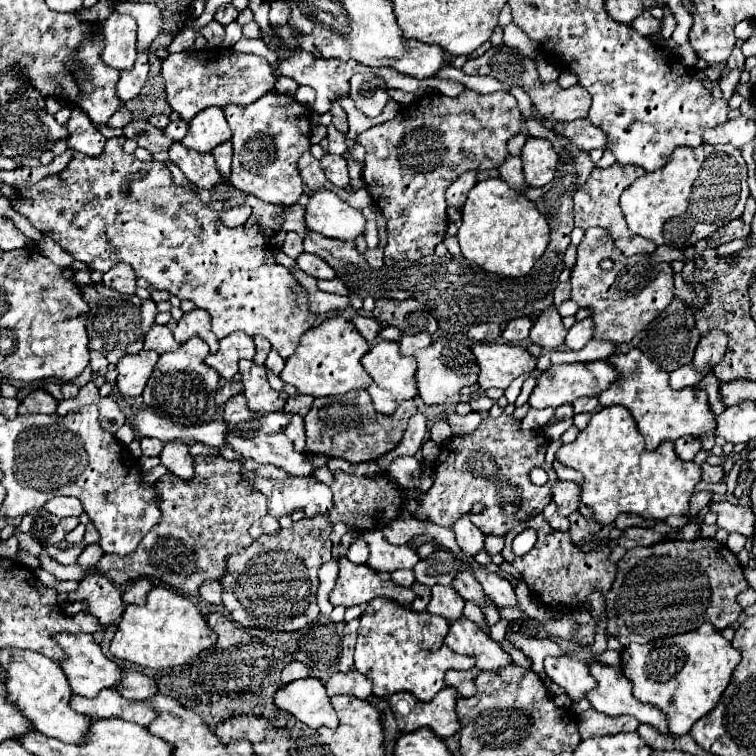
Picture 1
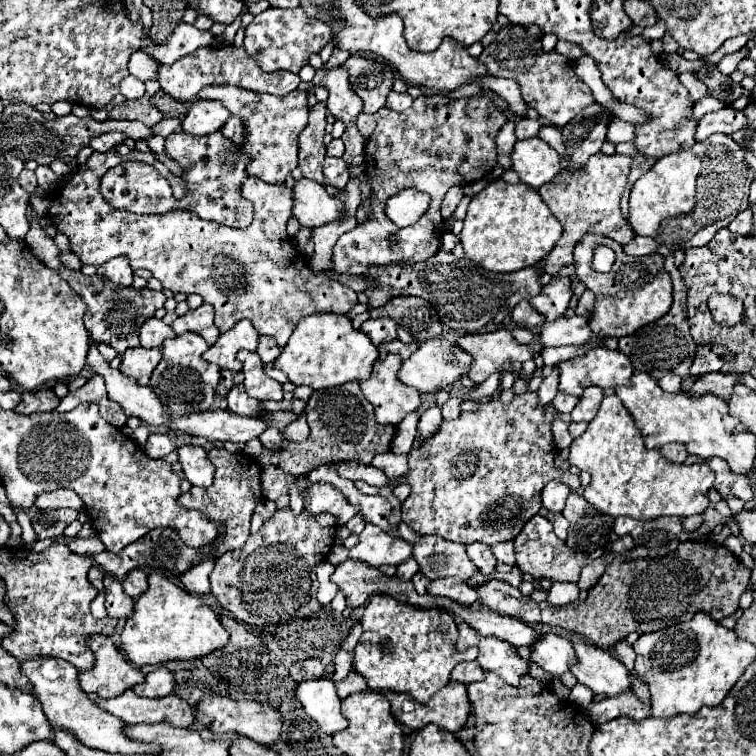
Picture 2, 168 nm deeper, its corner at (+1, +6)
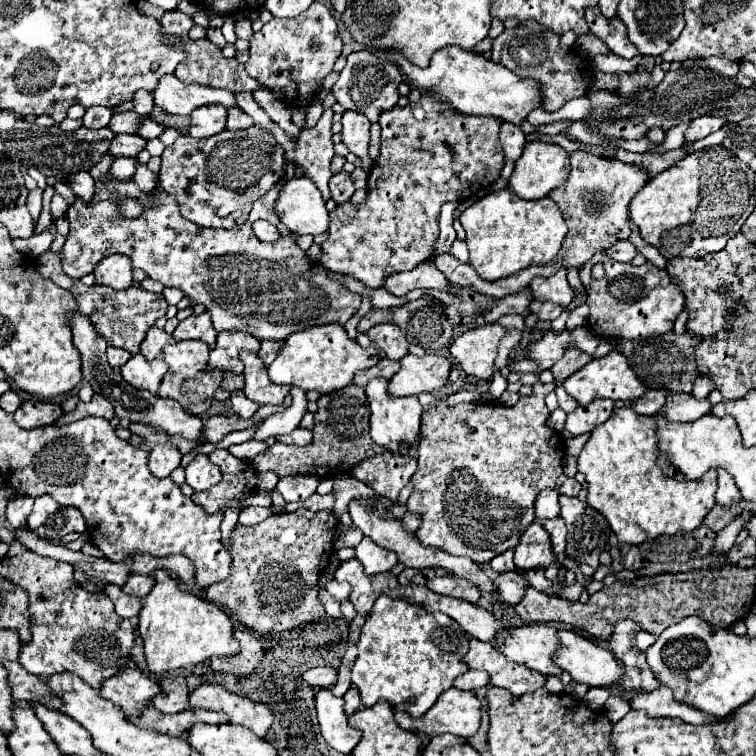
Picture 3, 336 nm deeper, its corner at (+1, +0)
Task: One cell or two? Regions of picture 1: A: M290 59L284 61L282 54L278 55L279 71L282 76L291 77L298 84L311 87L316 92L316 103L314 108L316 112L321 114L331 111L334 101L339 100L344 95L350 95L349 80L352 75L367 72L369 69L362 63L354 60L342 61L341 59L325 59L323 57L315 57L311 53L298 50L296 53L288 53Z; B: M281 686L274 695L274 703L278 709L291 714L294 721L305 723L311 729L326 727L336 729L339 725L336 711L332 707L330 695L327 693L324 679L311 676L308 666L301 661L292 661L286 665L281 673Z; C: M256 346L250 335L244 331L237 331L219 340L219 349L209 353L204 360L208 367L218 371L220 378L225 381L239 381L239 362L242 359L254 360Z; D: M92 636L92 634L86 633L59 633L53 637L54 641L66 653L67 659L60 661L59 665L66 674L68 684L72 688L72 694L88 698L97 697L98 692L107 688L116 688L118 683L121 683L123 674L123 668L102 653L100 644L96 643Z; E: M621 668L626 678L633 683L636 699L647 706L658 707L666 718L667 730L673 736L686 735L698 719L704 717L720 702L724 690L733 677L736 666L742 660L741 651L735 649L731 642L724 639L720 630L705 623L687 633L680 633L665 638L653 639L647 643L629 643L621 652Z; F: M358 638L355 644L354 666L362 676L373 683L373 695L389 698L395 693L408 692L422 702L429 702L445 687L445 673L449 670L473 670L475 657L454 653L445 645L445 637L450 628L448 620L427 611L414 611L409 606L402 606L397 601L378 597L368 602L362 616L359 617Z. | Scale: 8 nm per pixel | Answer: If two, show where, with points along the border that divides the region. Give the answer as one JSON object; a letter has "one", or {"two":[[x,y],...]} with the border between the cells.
{"A":"one","B":{"two":[[310,676],[297,678],[283,685]]},"C":"one","D":"one","E":"one","F":"one"}

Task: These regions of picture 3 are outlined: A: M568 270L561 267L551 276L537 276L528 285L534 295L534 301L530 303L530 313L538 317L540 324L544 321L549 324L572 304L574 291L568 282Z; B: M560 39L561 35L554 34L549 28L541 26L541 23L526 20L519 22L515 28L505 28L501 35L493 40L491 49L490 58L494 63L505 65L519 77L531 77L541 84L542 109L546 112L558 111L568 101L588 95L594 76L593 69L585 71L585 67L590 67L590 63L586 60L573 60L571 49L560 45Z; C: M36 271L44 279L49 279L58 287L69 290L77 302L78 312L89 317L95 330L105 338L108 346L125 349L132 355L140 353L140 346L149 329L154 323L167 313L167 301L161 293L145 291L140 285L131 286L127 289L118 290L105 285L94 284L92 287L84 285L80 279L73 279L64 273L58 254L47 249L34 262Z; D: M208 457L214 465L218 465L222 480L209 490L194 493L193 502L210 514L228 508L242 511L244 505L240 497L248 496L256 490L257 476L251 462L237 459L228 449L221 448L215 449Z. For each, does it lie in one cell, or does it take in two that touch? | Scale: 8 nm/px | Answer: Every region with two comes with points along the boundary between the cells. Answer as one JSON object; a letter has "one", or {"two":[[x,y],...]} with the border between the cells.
{"A":{"two":[[534,300],[556,302],[568,307]]},"B":"one","C":"one","D":"one"}

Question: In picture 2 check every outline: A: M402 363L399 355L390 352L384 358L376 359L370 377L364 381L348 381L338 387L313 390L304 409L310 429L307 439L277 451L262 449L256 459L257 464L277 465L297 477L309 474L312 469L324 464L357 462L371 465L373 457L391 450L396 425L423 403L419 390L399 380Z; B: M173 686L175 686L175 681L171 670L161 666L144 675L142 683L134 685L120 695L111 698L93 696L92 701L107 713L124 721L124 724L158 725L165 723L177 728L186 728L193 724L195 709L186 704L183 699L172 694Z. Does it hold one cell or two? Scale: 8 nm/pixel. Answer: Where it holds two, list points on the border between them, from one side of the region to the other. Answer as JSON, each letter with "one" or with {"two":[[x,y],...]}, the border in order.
{"A":{"two":[[360,382],[359,387],[362,395],[372,406],[376,421],[381,424],[395,426]]},"B":{"two":[[132,687],[132,690],[141,696],[160,697],[171,694]]}}

